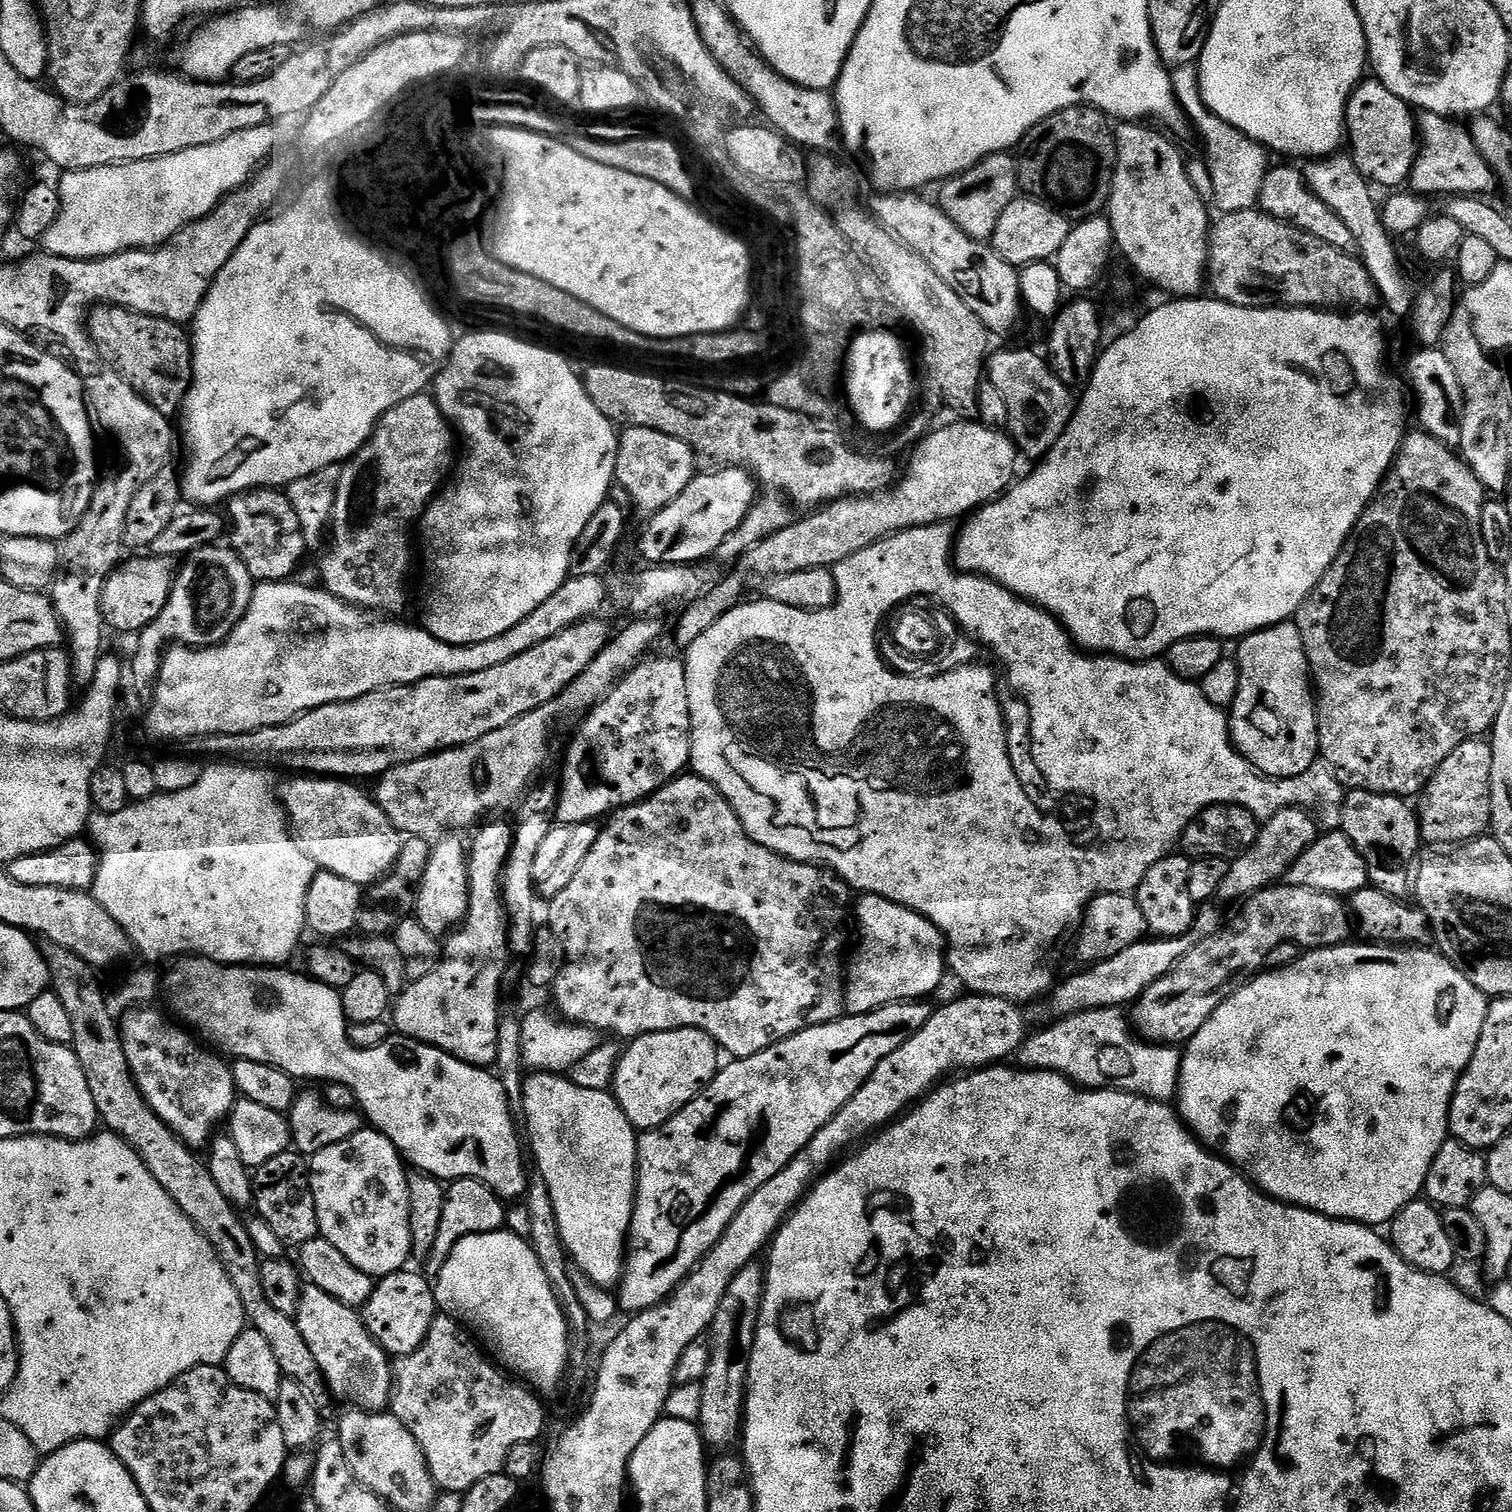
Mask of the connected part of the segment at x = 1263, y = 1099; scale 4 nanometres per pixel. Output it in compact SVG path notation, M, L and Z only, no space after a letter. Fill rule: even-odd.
M1349 942L1347 944L1339 944L1333 948L1314 948L1305 951L1301 960L1296 960L1293 964L1288 964L1285 968L1278 969L1277 972L1265 971L1261 975L1252 977L1230 999L1222 1002L1222 1006L1218 1006L1218 1010L1214 1010L1214 1014L1205 1022L1202 1030L1198 1030L1195 1038L1188 1041L1183 1049L1180 1061L1180 1086L1178 1089L1178 1101L1180 1100L1180 1104L1178 1103L1178 1111L1193 1136L1202 1138L1203 1143L1209 1149L1215 1150L1219 1155L1235 1162L1241 1169L1246 1170L1247 1175L1255 1181L1260 1191L1273 1196L1275 1200L1281 1200L1283 1204L1295 1204L1297 1208L1308 1208L1311 1212L1323 1212L1324 1215L1332 1217L1333 1220L1351 1220L1354 1224L1380 1226L1376 1224L1387 1225L1411 1200L1417 1199L1424 1191L1426 1174L1434 1162L1438 1150L1444 1145L1444 1141L1449 1139L1448 1111L1452 1105L1452 1095L1460 1076L1466 1070L1466 1066L1478 1046L1478 1038L1482 1034L1482 1022L1486 1022L1490 1000L1484 993L1479 992L1445 956L1440 955L1439 951L1429 950L1424 946L1385 946L1371 942L1356 943Z

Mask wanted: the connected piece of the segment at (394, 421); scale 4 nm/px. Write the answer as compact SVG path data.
M428 394L406 398L377 422L372 437L340 469L338 494L332 511L332 545L330 540L320 560L319 583L323 591L343 600L345 604L355 604L361 610L396 614L392 612L400 612L407 606L408 567L412 564L408 527L411 524L413 527L424 515L424 509L431 504L433 496L440 491L453 471L452 436L453 429L440 412L435 399Z

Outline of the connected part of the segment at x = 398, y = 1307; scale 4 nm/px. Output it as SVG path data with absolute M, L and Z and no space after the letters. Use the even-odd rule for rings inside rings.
M408 1271L392 1272L383 1277L362 1309L366 1330L392 1358L414 1354L422 1346L426 1334L430 1334L430 1326L438 1315L436 1293L429 1277Z

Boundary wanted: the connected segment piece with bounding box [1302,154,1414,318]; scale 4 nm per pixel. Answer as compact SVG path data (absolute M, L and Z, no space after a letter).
M1337 154L1316 158L1311 161L1308 169L1303 169L1302 175L1307 182L1308 188L1315 196L1322 198L1342 223L1356 243L1358 258L1366 266L1370 278L1376 283L1378 300L1381 305L1385 304L1396 316L1411 317L1414 307L1414 288L1408 285L1404 277L1404 268L1400 265L1400 256L1396 253L1397 241L1386 230L1380 218L1378 200L1372 197L1373 185L1358 170L1356 161L1348 154Z

